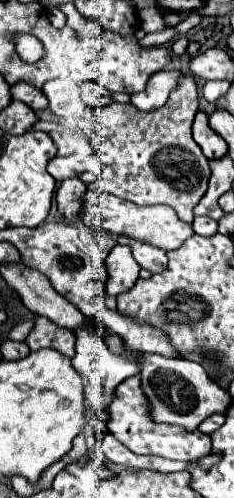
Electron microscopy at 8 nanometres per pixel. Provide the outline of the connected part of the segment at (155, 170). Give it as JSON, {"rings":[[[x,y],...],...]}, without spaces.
{"rings":[[[180,76],[178,86],[172,90],[168,102],[158,110],[140,112],[134,104],[114,102],[100,110],[84,107],[75,112],[73,116],[63,117],[56,116],[49,108],[46,108],[44,111],[36,112],[38,122],[32,129],[50,134],[50,138],[56,144],[58,156],[60,156],[58,150],[76,150],[76,152],[72,152],[72,156],[61,156],[60,158],[66,158],[66,164],[86,185],[97,180],[97,189],[101,192],[120,196],[138,206],[168,204],[178,210],[178,214],[184,222],[190,224],[194,220],[192,210],[204,196],[204,192],[208,188],[208,178],[210,178],[208,158],[202,154],[200,146],[192,138],[192,122],[198,112],[198,106],[200,106],[200,102],[198,102],[198,88],[196,88],[194,76]]]}

